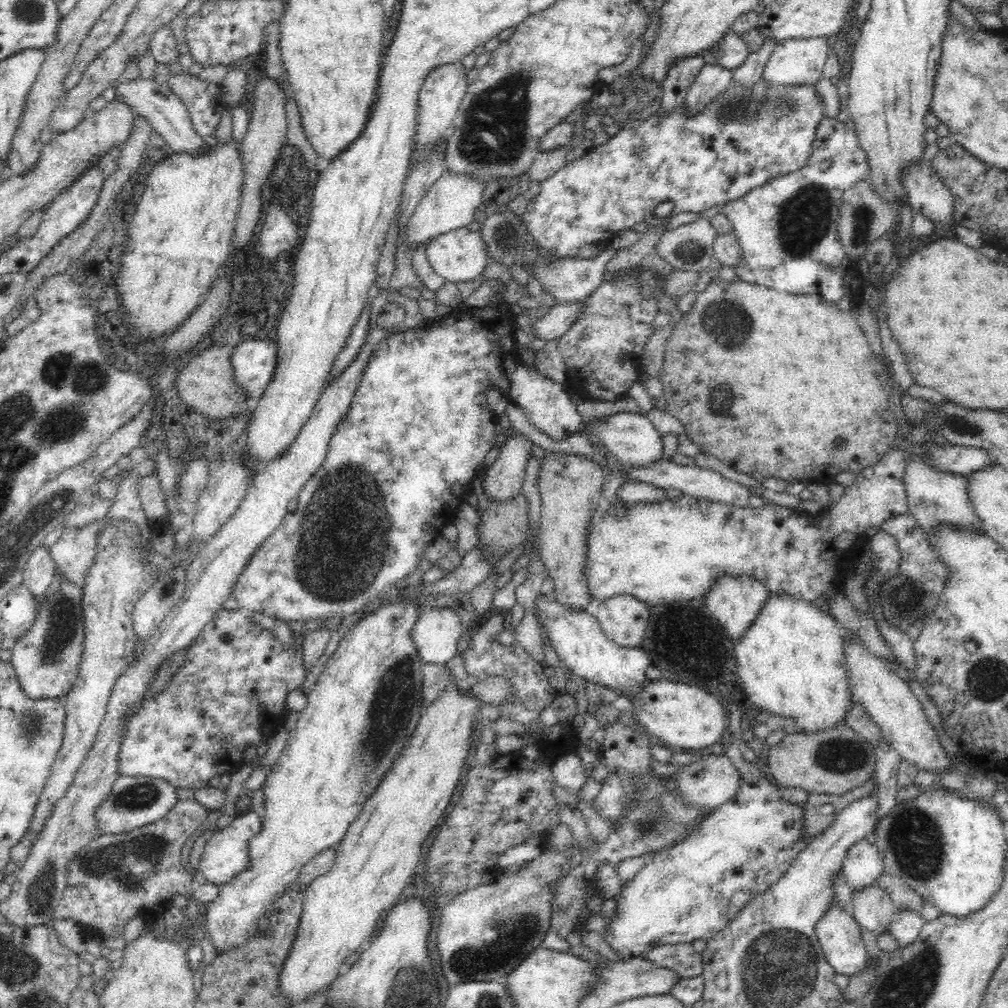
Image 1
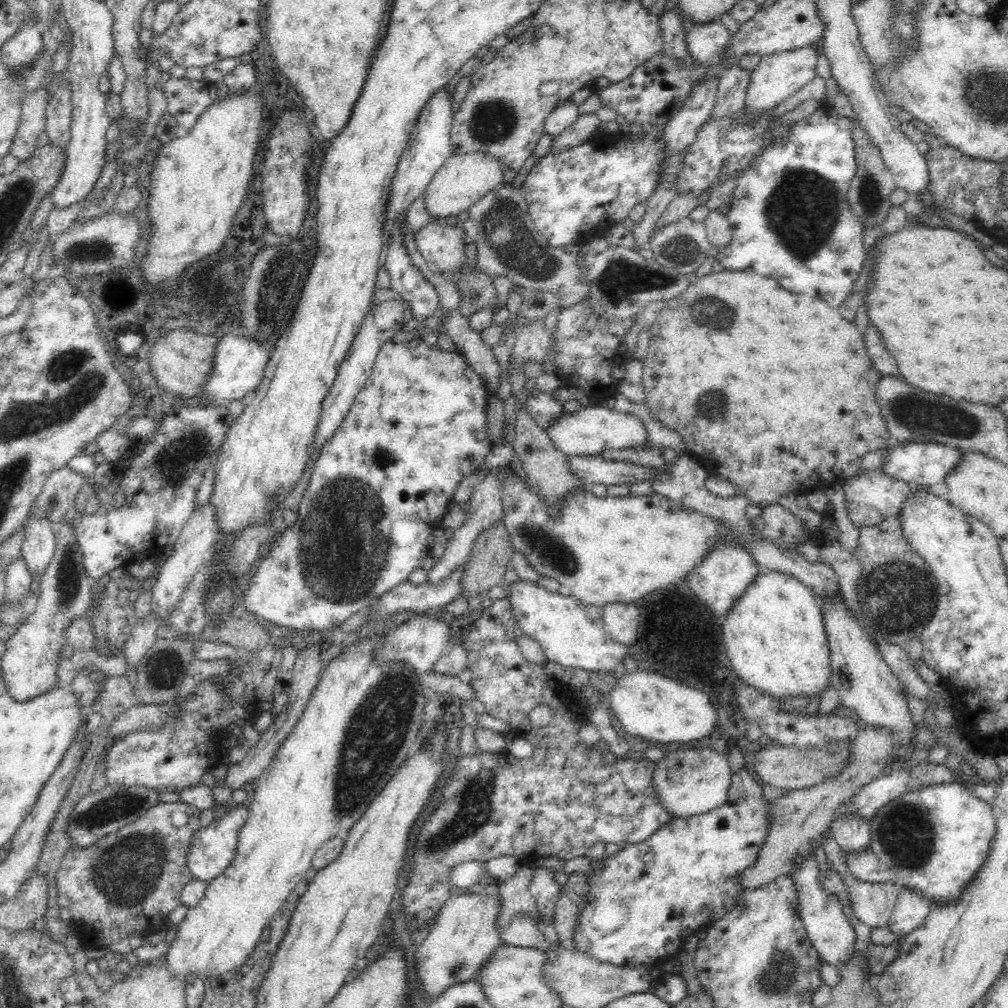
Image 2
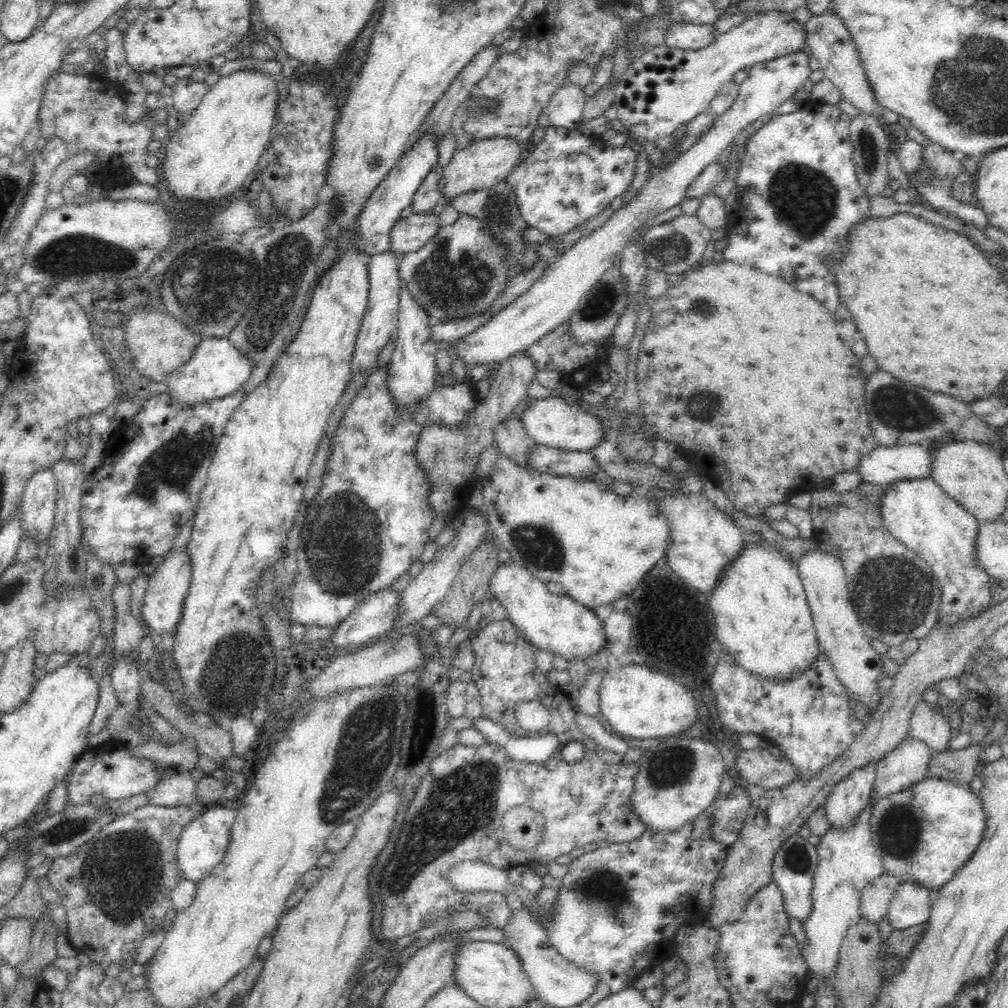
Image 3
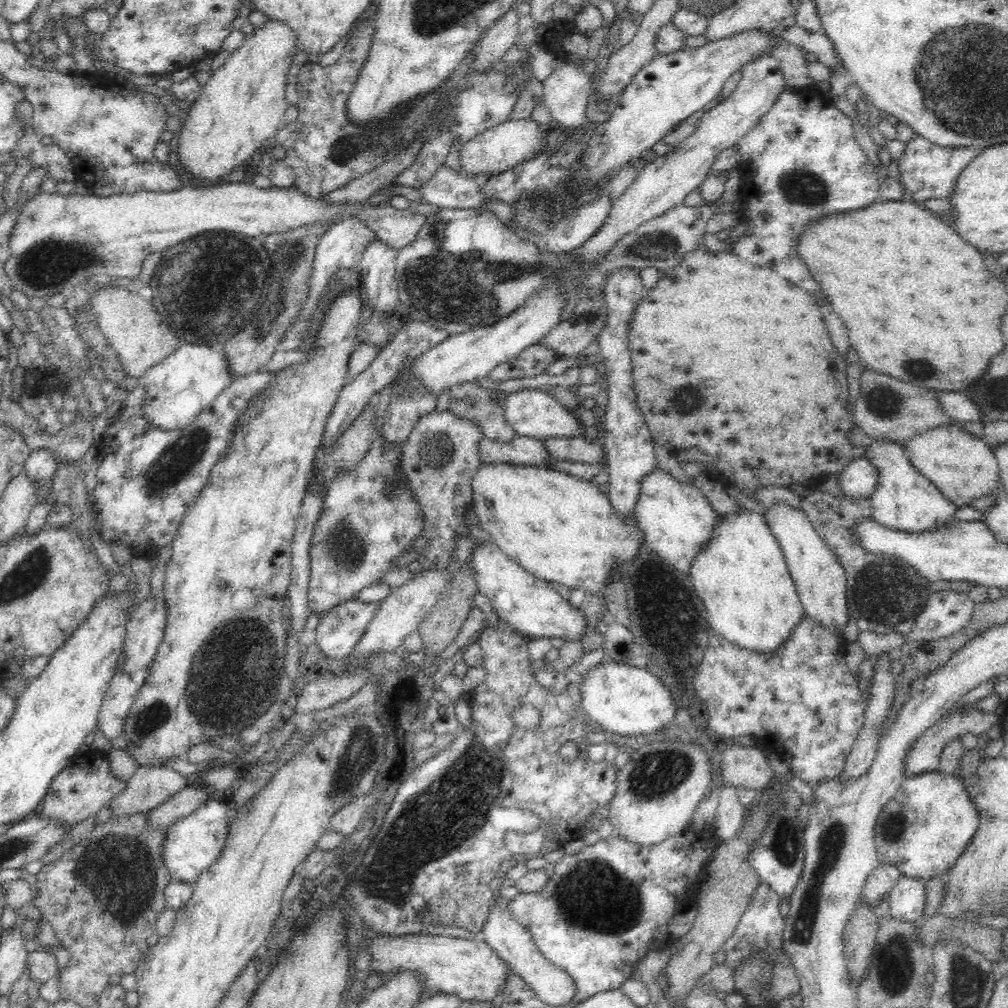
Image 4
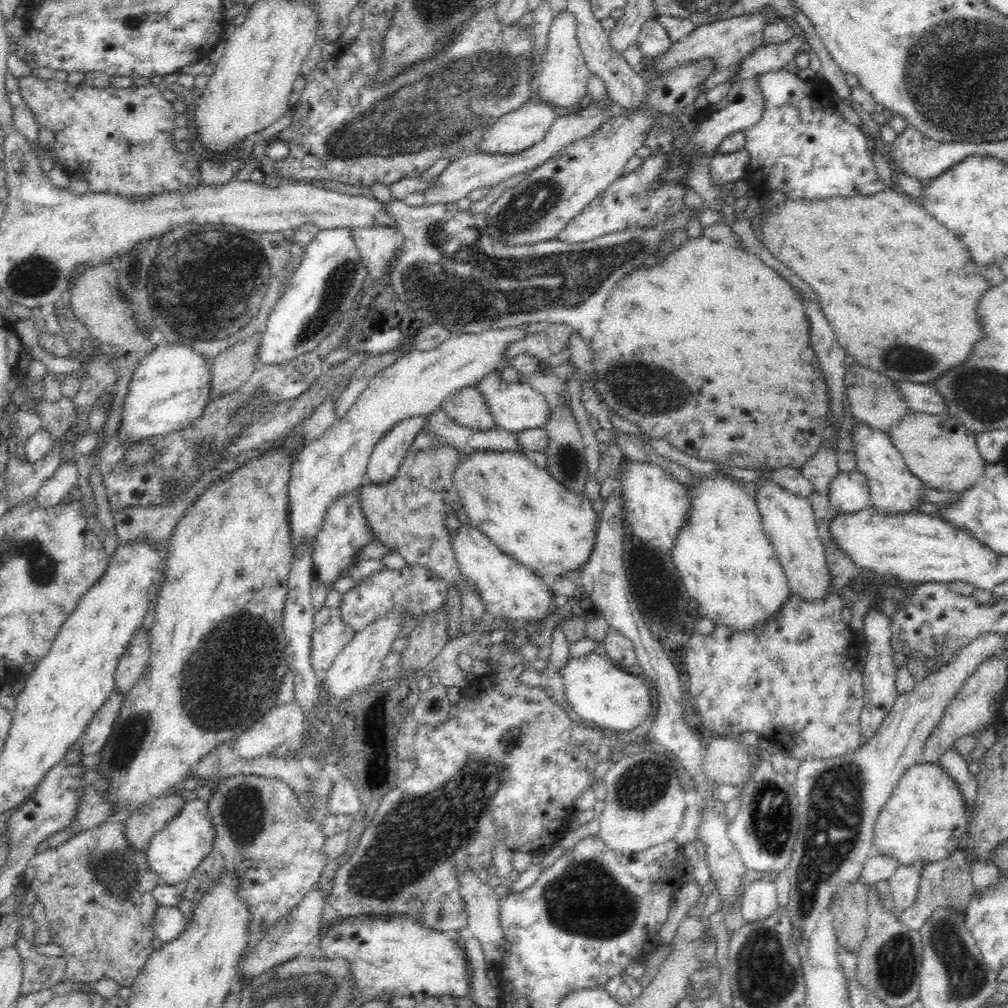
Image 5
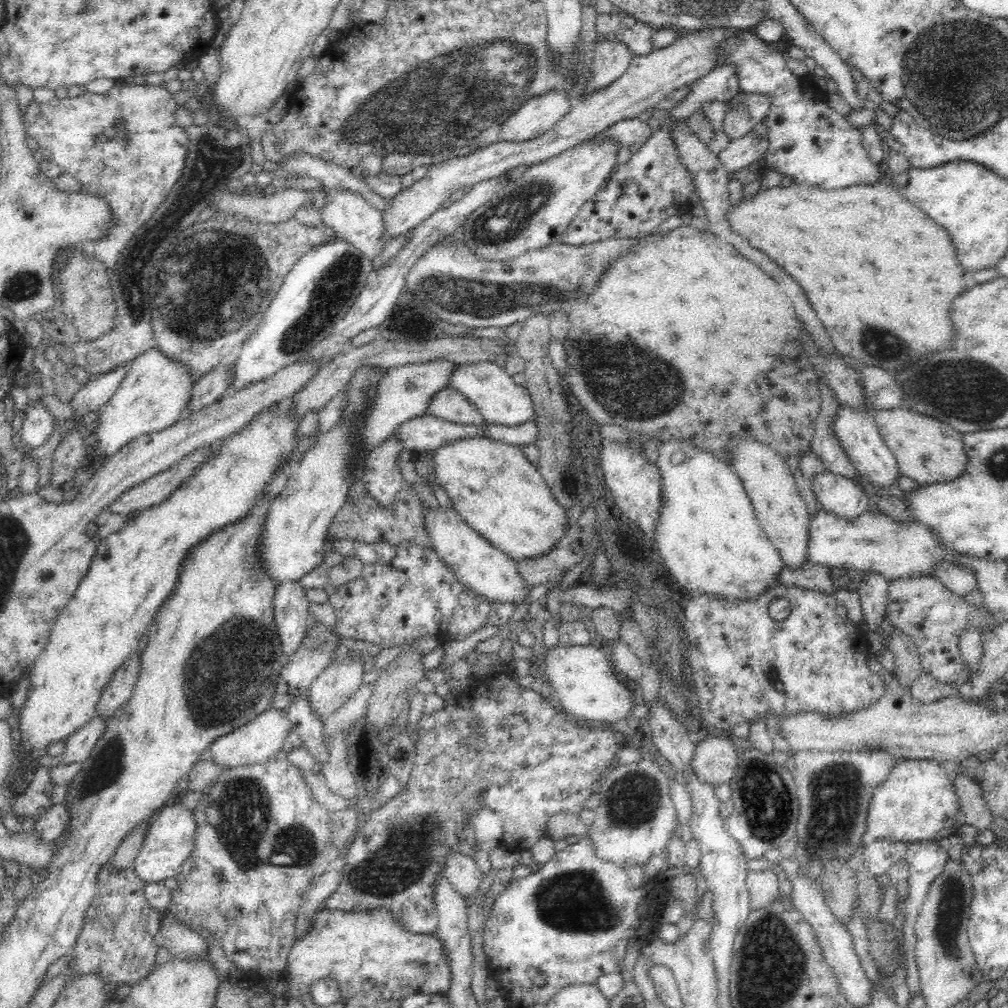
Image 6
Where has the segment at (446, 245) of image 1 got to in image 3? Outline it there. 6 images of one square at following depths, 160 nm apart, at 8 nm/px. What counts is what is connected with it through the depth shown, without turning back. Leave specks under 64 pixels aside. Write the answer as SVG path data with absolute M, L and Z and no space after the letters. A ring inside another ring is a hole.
M414 212L405 218L398 218L390 228L390 251L409 253L418 250L430 240L440 226L438 215Z

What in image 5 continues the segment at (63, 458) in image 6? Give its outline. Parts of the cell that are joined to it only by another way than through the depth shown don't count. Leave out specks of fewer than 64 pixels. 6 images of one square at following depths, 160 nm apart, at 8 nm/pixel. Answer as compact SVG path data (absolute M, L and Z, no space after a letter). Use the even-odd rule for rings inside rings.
M76 457L66 458L54 470L54 474L42 482L42 486L38 488L36 496L38 506L50 508L50 506L56 506L56 504L68 499L68 491L78 485L78 467L76 462Z

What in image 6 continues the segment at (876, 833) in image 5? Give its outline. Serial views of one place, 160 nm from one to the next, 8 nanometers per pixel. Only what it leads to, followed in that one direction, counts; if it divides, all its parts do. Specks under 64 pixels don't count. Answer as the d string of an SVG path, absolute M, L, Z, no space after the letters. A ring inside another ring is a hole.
M925 758L902 759L900 762L896 762L886 781L875 789L870 800L863 843L868 845L877 839L902 841L908 844L922 840L938 842L938 839L944 839L949 834L956 834L950 833L950 826L957 820L960 811L953 781L948 778L942 763Z

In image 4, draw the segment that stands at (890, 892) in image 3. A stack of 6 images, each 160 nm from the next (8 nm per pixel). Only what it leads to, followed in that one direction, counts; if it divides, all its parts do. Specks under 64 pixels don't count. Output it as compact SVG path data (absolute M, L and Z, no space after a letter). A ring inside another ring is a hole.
M879 862L865 879L862 898L874 908L882 898L889 896L890 889L900 876L897 866Z

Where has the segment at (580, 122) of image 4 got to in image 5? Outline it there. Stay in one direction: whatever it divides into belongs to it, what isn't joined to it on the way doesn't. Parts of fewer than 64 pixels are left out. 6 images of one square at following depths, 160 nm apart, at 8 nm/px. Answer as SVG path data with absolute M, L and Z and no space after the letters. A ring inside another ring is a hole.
M567 7L554 13L554 18L548 28L546 52L542 56L538 72L534 76L541 100L556 107L560 112L577 109L581 105L581 100L587 93L586 84L588 84L588 77L591 74L577 41L575 24L576 17Z

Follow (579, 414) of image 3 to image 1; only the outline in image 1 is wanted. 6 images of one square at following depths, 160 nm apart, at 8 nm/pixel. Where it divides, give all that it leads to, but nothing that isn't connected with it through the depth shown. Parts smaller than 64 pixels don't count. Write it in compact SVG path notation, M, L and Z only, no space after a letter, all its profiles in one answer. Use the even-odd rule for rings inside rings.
M631 409L629 412L623 411L602 416L602 418L594 417L594 420L597 420L597 424L591 424L589 428L585 427L584 420L583 428L579 432L594 446L602 444L606 450L614 454L619 463L627 464L627 466L644 466L644 464L650 464L650 462L662 459L662 435L655 430L654 426L648 420L647 415L633 413Z

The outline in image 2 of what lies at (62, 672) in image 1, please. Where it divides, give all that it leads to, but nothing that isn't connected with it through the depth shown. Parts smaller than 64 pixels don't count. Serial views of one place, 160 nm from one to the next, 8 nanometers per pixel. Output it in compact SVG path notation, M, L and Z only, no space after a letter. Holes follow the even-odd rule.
M64 517L58 522L55 529L55 547L54 554L50 562L46 564L44 573L40 576L41 584L39 595L37 596L37 606L34 612L22 622L14 631L12 636L5 642L5 652L1 656L1 680L6 687L8 695L16 702L26 702L40 694L44 694L54 688L56 684L56 666L60 662L60 648L64 646L64 626L68 626L76 616L87 614L90 606L90 585L92 580L88 577L85 567L85 558L83 552L75 539L72 522L64 520Z

